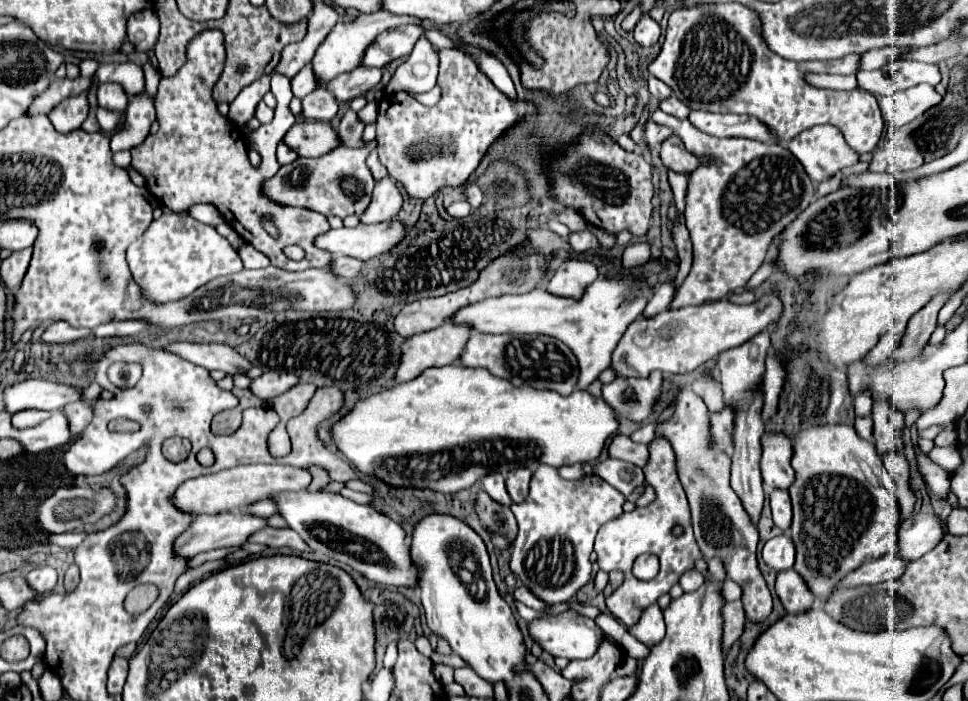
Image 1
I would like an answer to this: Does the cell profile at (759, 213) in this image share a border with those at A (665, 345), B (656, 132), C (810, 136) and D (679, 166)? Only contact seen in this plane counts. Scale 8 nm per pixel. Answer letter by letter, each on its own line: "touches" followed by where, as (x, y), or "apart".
A: touches (698, 304)
B: touches (662, 125)
C: touches (800, 163)
D: touches (695, 154)

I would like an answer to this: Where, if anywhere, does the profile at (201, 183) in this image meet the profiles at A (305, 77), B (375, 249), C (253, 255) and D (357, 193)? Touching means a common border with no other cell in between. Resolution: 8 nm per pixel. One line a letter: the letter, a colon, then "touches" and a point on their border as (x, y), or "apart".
A: touches (290, 88)
B: touches (319, 247)
C: touches (258, 250)
D: touches (286, 206)

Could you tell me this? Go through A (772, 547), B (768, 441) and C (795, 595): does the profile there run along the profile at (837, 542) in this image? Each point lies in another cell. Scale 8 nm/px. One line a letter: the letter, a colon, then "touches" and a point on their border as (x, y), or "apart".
A: touches (794, 547)
B: touches (792, 465)
C: touches (806, 583)

